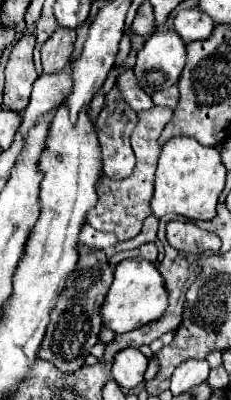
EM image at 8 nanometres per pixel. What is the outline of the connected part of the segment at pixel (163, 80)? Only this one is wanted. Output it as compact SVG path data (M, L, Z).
M159 27L137 53L135 75L147 95L169 89L185 67L185 41L171 29Z

